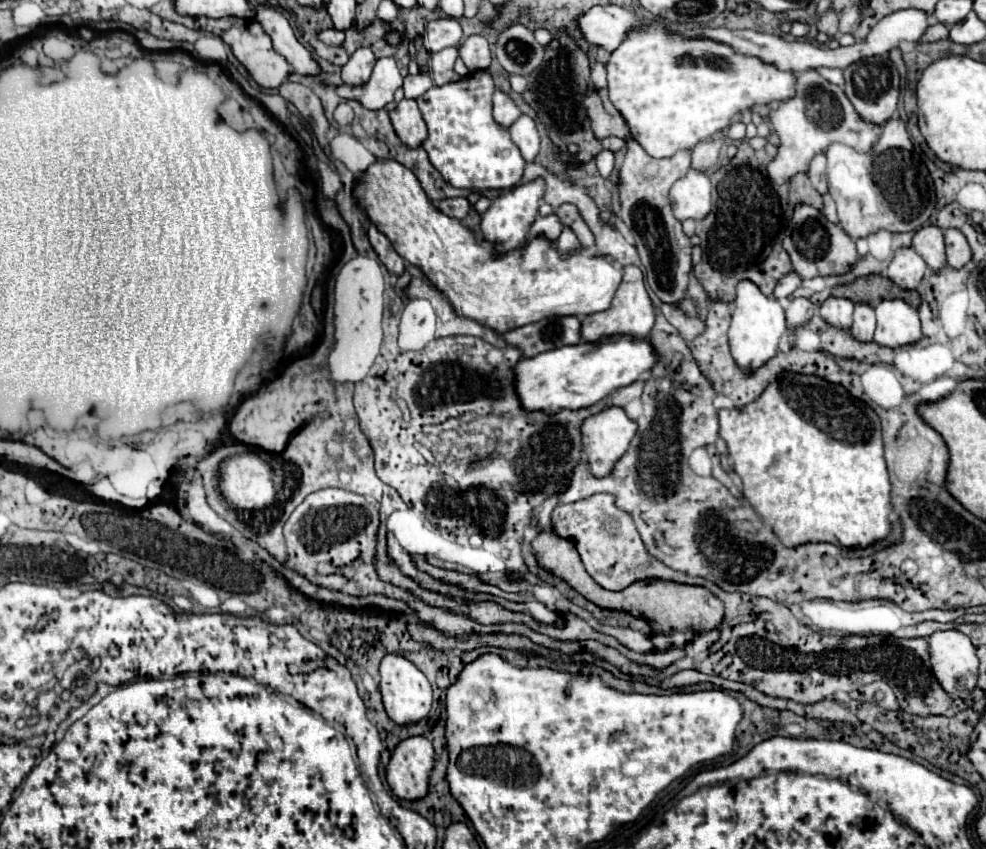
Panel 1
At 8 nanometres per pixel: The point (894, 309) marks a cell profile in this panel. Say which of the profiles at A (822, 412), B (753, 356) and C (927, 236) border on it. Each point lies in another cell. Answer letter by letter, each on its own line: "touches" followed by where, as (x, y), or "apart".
A: apart
B: apart
C: apart

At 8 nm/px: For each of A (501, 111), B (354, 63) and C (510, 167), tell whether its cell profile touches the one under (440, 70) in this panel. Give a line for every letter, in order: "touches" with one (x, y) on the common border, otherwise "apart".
A: apart
B: apart
C: touches (448, 82)

